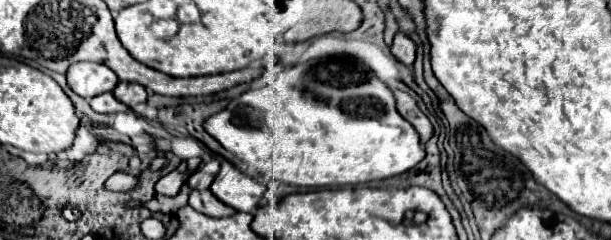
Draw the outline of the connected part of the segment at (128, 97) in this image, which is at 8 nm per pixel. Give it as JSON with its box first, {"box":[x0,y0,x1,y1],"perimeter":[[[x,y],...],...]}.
{"box":[113,81,147,107],"perimeter":[[[119,81],[117,87],[113,89],[113,95],[115,95],[121,103],[125,103],[125,105],[129,105],[129,107],[133,107],[133,105],[137,105],[137,103],[141,103],[141,101],[147,99],[145,87],[141,87],[139,83],[127,83],[127,81],[125,81],[125,83]]]}

